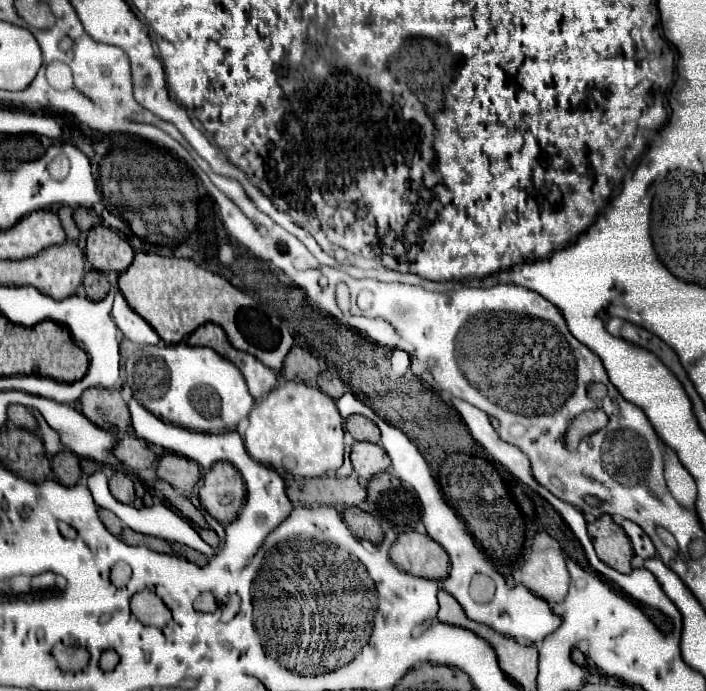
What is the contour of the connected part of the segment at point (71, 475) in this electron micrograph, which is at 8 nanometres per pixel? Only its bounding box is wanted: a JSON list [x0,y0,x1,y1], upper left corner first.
[51,450,81,486]

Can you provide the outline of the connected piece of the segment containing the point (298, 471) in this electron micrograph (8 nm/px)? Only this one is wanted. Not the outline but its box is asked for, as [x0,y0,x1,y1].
[245,382,343,478]

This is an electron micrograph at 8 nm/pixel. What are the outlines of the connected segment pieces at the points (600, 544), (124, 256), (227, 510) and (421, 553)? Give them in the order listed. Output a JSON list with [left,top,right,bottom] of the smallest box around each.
[[587,514,633,574],[87,226,133,274],[199,462,245,524],[391,534,449,580]]

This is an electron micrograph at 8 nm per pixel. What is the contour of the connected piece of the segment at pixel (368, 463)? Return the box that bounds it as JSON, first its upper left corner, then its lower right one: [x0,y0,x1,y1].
[351,442,391,480]

